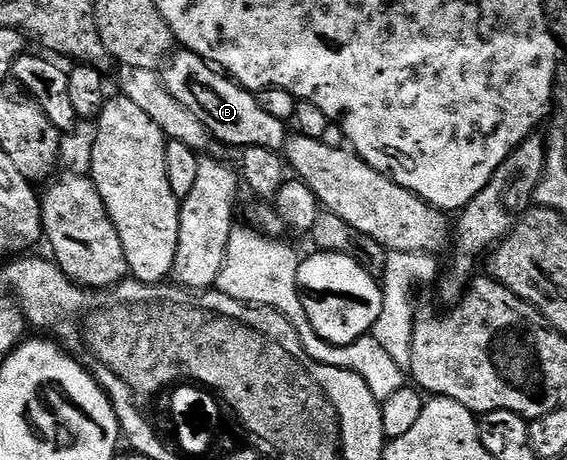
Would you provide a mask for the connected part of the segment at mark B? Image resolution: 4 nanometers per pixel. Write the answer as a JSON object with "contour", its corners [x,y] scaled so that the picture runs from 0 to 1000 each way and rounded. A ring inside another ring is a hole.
{"contour":[[[312,109],[300,120],[282,170],[309,222],[326,230],[369,285],[377,307],[406,313],[413,326],[464,317],[464,326],[496,330],[506,302],[504,263],[471,248],[437,191],[427,191],[399,159],[384,152],[351,117]]]}

